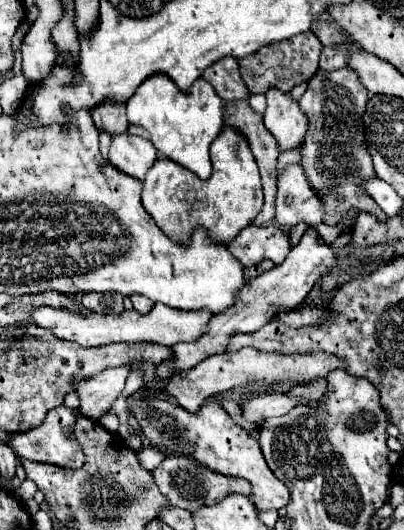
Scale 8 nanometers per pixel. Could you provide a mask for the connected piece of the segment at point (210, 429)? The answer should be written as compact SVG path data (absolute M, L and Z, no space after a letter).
M143 396L129 404L131 404L131 414L137 418L151 446L171 454L189 454L197 462L211 468L213 472L225 476L241 476L249 480L253 486L253 502L261 512L281 510L291 502L289 488L277 476L273 476L265 458L261 456L257 438L253 438L241 426L237 426L217 402L205 402L199 414L191 414L157 396Z

